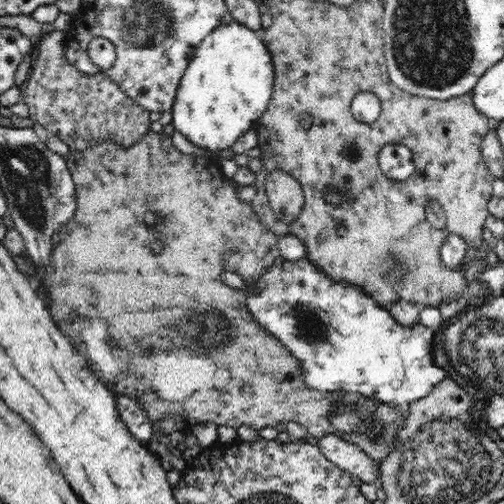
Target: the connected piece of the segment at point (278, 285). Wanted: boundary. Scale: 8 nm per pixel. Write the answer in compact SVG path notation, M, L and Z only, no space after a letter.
M278 258L252 286L249 295L249 312L292 352L292 356L300 360L300 386L317 392L359 393L392 409L402 410L406 405L425 398L447 375L432 362L432 328L420 323L410 327L398 323L388 310L378 308L376 301L366 295L362 288L356 288L354 284L338 284L337 280L330 279L309 259L286 261Z

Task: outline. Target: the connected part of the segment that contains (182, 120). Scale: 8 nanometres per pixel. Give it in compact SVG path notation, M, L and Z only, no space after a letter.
M234 19L229 24L217 26L198 44L190 65L182 75L174 104L171 108L175 131L210 152L228 150L248 130L255 128L272 98L274 86L273 57L263 40L260 40L245 23Z

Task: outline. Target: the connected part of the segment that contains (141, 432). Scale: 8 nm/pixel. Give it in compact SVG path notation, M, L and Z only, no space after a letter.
M123 394L116 395L115 398L118 410L120 410L120 416L122 416L128 430L141 442L150 441L154 432L153 424L147 417L147 412L142 410L136 401Z

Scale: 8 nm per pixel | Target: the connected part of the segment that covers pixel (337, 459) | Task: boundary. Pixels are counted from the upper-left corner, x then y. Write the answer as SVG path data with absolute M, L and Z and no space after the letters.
M326 434L318 439L318 448L322 454L336 466L363 483L373 484L378 478L377 463L359 446L346 442L334 434Z

